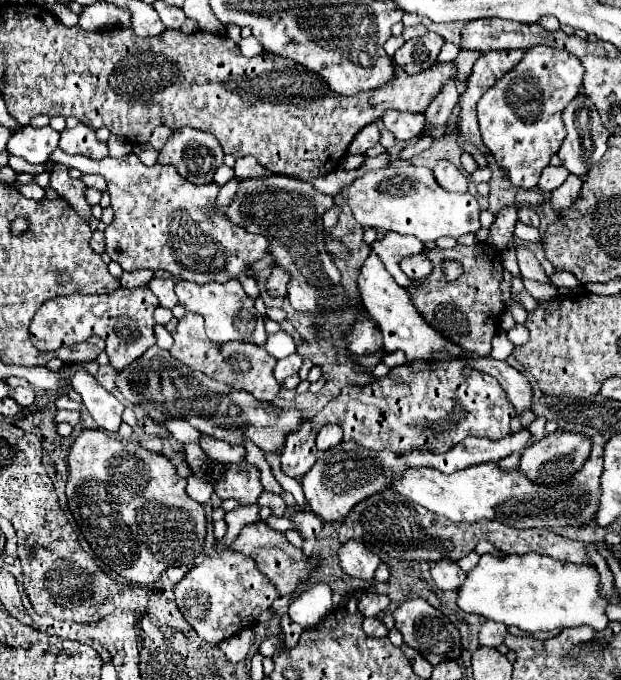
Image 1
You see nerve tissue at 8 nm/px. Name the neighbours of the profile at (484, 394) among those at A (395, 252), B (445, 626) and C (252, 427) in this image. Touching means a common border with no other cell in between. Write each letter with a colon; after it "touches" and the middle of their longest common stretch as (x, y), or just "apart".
A: apart
B: apart
C: touches (289, 434)

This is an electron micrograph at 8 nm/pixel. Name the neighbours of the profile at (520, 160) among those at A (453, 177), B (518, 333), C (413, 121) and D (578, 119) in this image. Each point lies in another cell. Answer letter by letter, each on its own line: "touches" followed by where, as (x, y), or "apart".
A: apart
B: apart
C: apart
D: touches (563, 122)

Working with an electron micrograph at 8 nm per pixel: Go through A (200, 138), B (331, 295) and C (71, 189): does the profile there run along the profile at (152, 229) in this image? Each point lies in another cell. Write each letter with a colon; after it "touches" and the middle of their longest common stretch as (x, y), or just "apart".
A: touches (182, 175)
B: touches (246, 229)
C: touches (62, 164)

